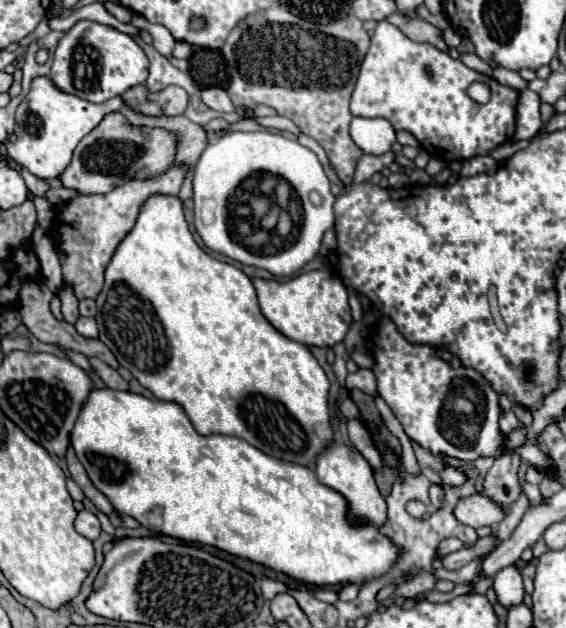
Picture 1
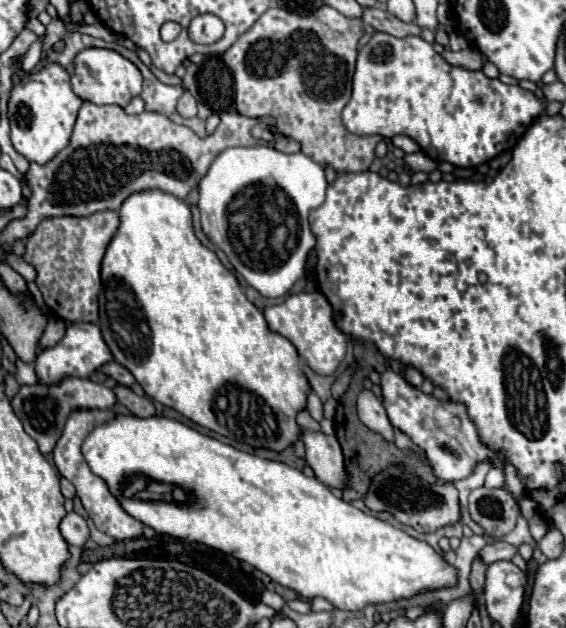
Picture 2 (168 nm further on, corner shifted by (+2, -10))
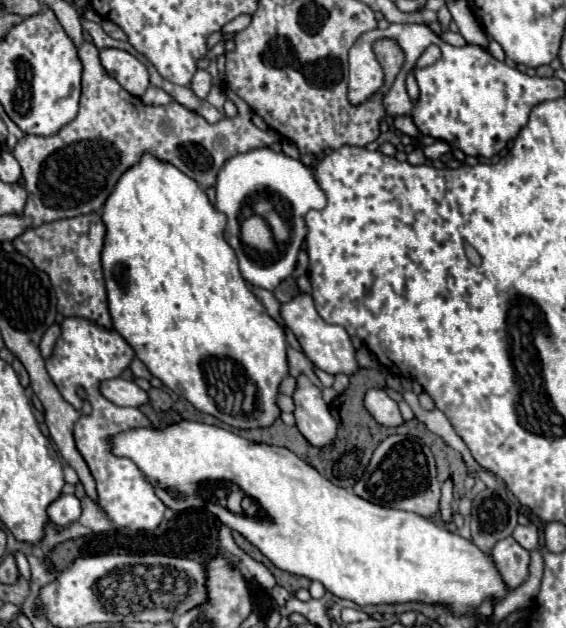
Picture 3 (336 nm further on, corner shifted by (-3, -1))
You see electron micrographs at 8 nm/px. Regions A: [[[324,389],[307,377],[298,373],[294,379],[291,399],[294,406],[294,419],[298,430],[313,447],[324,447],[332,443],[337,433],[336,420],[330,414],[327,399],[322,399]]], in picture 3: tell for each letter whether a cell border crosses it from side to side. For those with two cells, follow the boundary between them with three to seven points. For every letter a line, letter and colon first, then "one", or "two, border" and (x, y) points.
A: one

